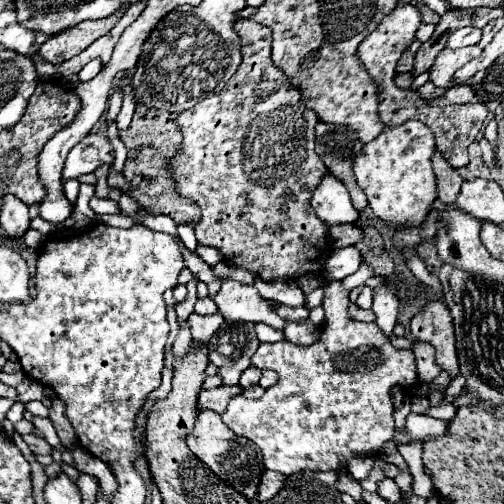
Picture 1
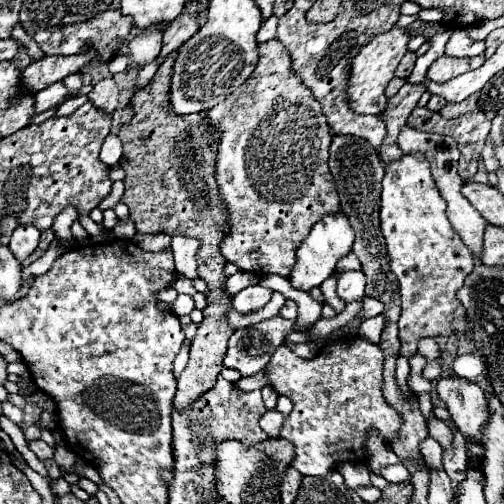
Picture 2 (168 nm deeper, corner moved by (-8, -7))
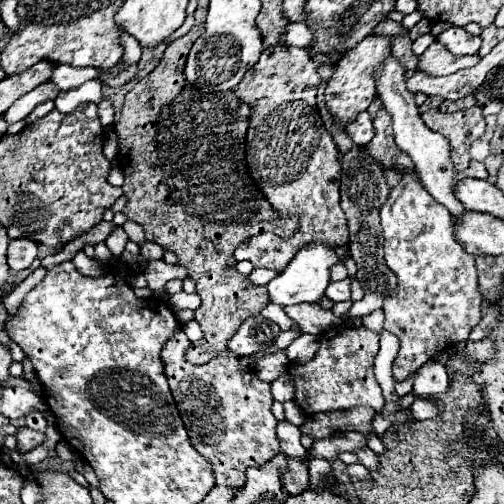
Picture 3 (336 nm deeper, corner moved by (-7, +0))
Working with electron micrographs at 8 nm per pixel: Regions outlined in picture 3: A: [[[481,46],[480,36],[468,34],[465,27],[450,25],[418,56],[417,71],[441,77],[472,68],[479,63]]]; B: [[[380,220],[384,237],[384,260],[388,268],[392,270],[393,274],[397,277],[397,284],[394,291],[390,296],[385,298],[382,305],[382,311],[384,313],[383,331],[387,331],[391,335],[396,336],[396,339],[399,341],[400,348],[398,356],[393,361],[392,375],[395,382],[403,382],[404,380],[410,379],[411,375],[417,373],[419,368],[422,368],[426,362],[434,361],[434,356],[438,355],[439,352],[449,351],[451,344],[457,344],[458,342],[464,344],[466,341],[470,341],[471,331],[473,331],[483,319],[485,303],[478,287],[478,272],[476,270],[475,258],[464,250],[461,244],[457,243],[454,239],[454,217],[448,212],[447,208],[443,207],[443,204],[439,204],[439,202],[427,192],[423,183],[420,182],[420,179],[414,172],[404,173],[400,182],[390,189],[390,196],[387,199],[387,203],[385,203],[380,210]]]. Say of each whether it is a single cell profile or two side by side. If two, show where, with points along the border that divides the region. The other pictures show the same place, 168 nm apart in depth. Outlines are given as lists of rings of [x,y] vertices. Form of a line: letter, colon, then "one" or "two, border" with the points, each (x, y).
A: two, border (436, 38), (452, 54), (477, 54)
B: one

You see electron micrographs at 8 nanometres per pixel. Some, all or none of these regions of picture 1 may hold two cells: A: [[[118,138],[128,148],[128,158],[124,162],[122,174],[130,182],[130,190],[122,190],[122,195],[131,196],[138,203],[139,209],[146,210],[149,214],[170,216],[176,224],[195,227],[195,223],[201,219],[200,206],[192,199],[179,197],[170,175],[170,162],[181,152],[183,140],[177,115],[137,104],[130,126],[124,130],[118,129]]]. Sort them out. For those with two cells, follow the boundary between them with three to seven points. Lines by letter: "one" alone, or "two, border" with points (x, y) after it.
A: one

